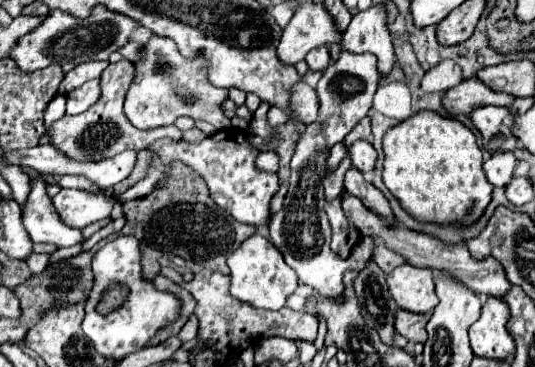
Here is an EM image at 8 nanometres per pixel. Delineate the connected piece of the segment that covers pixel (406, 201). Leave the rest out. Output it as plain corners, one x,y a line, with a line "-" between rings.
421,110
385,132
383,182
419,222
473,224
491,200
493,186
483,172
475,134
455,118

